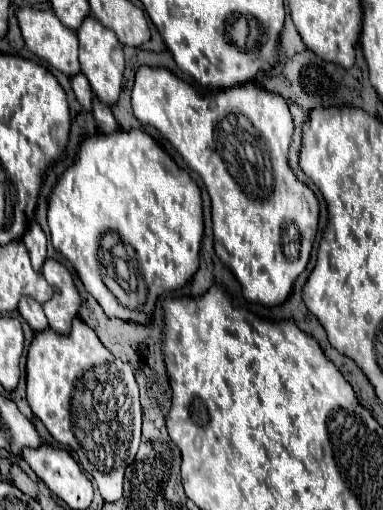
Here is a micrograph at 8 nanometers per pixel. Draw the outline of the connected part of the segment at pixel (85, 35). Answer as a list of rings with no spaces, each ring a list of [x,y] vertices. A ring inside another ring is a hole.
[[[88,16],[80,30],[76,32],[78,40],[80,40],[80,68],[82,74],[88,78],[94,94],[98,96],[98,100],[106,102],[108,106],[116,104],[120,90],[122,90],[122,74],[124,74],[124,52],[122,52],[122,44],[118,42],[116,34],[112,30],[108,30],[106,26],[102,26],[94,16]]]

